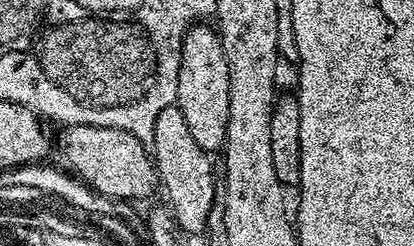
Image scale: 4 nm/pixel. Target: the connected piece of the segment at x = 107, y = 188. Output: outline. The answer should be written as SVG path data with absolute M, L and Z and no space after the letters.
M70 124L62 127L55 136L55 144L61 147L61 156L69 163L68 171L74 177L92 189L99 197L108 197L114 201L148 201L153 191L158 191L159 181L157 169L153 162L150 149L135 134L127 130L119 130L111 126L91 126L90 124Z

